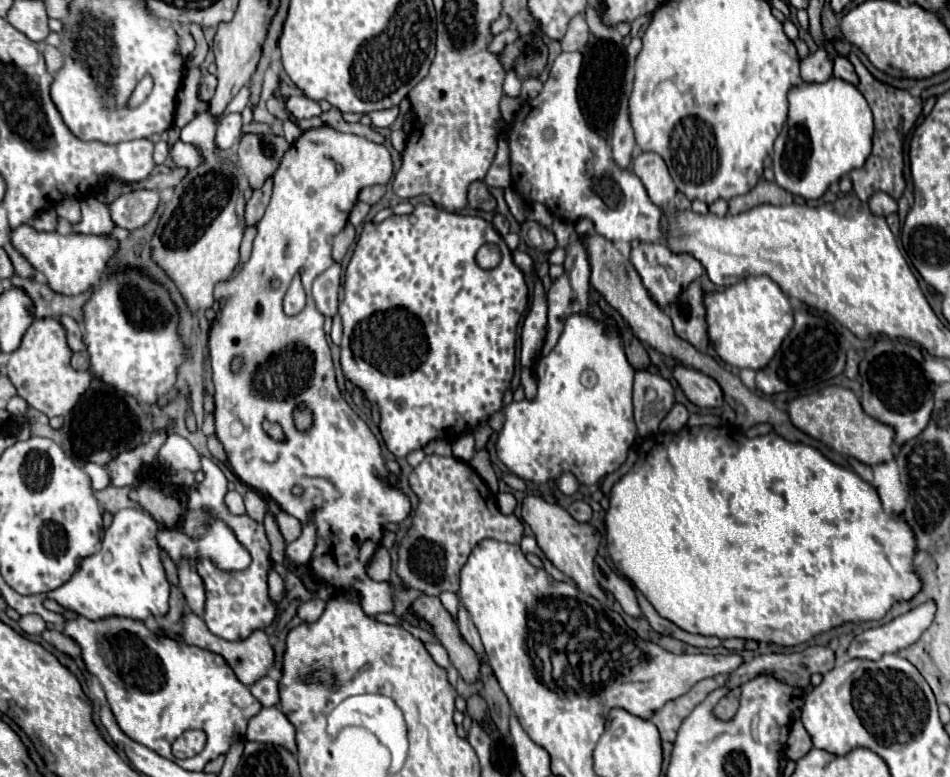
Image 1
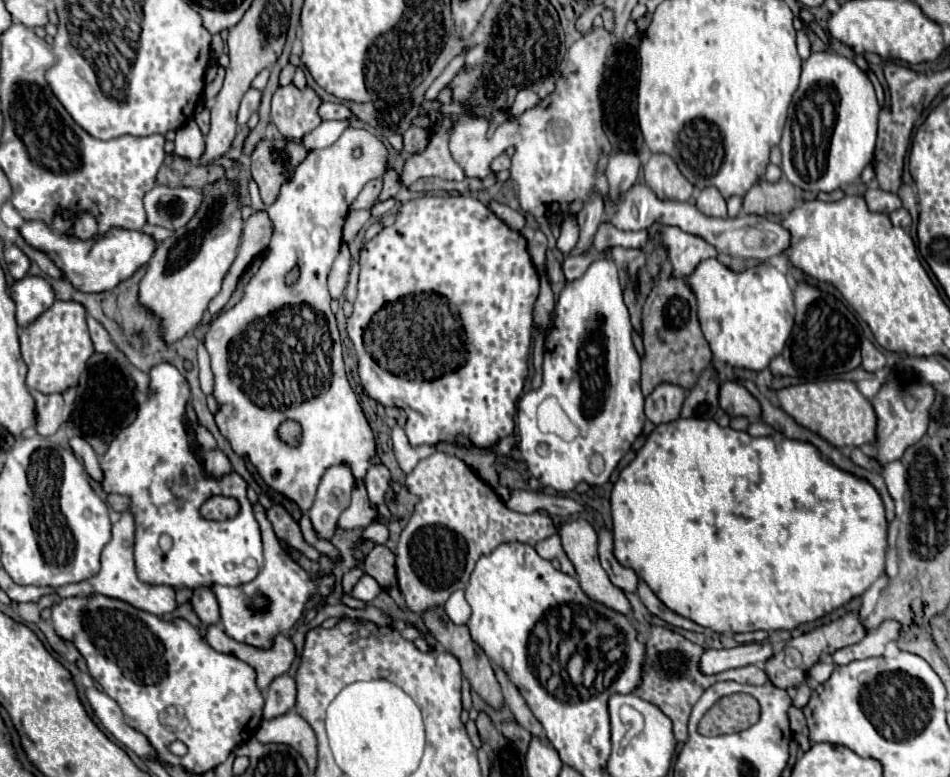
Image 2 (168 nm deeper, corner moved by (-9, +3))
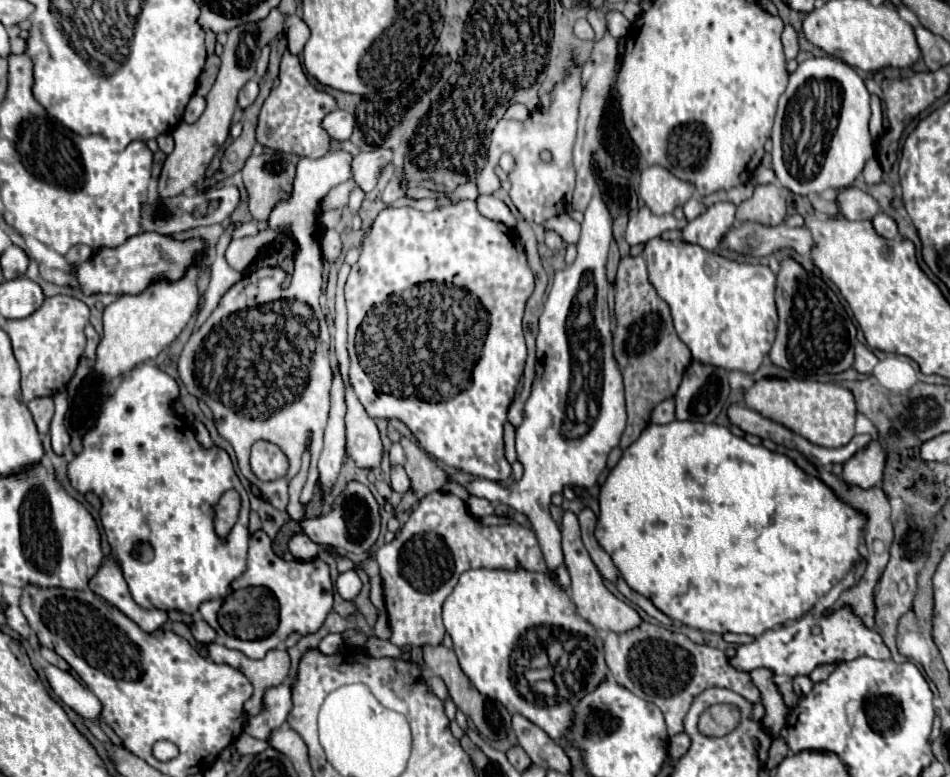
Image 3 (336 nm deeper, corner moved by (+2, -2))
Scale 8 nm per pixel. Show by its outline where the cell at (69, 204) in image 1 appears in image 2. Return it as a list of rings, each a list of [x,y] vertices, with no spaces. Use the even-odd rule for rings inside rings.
[[[81,213],[77,215],[75,223],[73,223],[73,231],[79,239],[91,239],[93,235],[97,235],[97,221],[93,215],[89,213]]]

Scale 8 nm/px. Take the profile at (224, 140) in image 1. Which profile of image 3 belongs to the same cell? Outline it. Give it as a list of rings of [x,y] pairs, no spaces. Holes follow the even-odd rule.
[[[250,80],[242,90],[240,90],[240,96],[238,96],[238,106],[240,108],[248,108],[258,96],[258,82],[256,80]]]

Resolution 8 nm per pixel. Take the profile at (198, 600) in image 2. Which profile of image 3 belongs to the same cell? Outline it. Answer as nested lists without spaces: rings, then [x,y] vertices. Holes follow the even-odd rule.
[[[196,620],[196,622],[192,624],[192,634],[194,634],[194,638],[196,638],[198,642],[202,642],[204,646],[208,646],[208,644],[212,644],[212,642],[216,640],[214,630],[212,630],[210,626],[206,626],[206,622],[202,622],[202,620]]]

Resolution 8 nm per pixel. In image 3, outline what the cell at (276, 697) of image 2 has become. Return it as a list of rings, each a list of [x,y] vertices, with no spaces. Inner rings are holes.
[[[292,682],[270,688],[264,694],[264,710],[258,716],[248,718],[246,732],[256,740],[270,740],[270,734],[278,730],[292,708]]]

